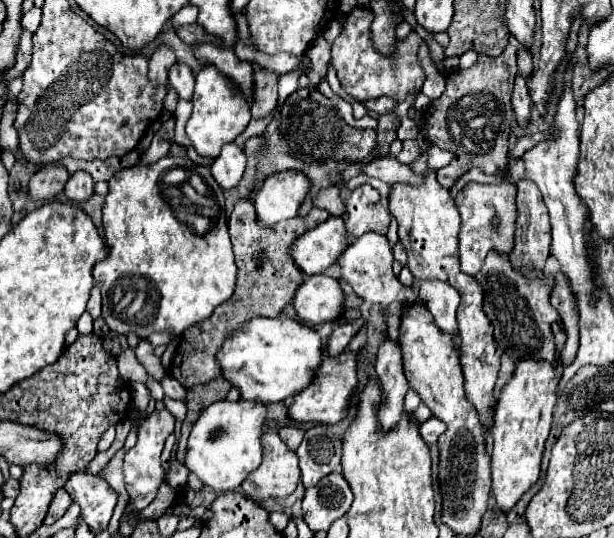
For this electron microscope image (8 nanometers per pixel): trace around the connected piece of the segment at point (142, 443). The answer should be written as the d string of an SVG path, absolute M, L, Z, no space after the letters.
M162 410L162 412L152 412L138 428L138 442L132 450L126 452L124 456L124 484L126 484L126 490L130 494L130 498L134 500L132 506L136 510L142 510L146 508L154 498L156 498L156 492L158 492L160 484L162 484L162 478L164 478L164 470L160 466L160 452L164 448L164 442L166 438L174 432L174 418L168 410Z

